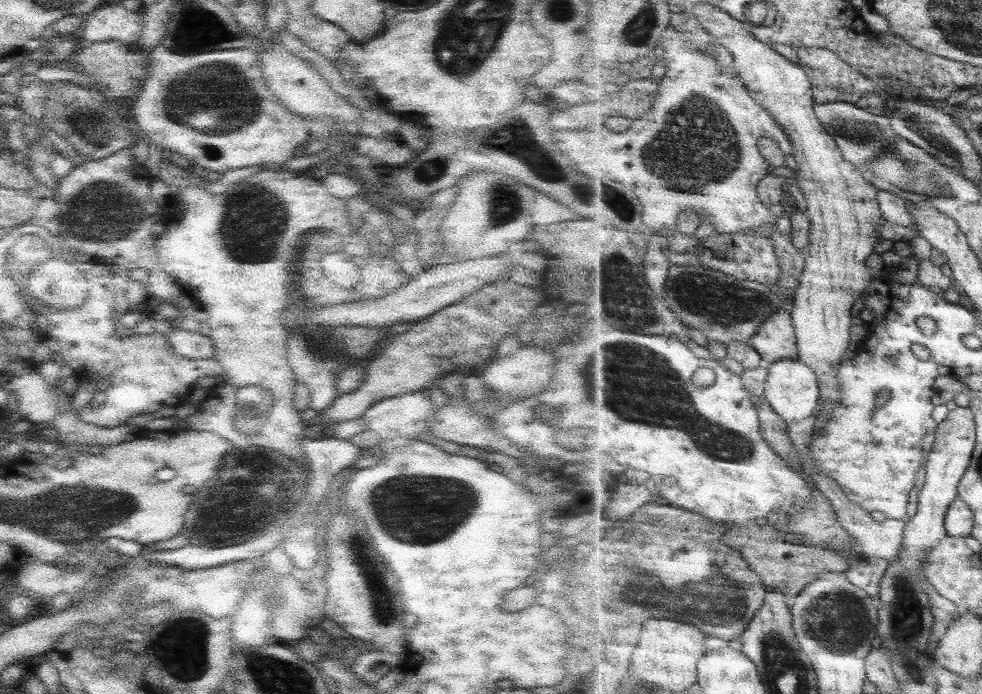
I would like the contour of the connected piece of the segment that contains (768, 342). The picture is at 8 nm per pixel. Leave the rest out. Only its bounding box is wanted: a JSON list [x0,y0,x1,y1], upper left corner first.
[751,309,799,363]

